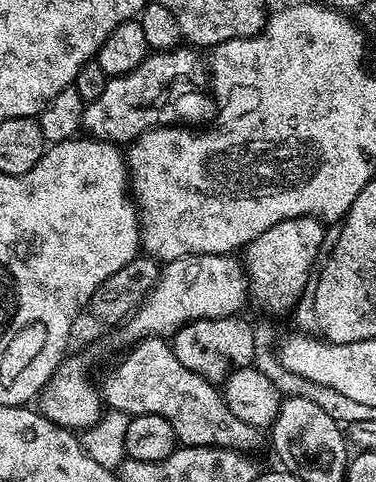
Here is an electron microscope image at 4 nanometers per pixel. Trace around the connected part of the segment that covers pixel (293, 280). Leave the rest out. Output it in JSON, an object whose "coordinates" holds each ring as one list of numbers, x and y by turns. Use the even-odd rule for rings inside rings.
{"coordinates":[[292,218,267,228,267,232,263,232,249,243,244,251,246,254,245,258,243,257,243,265,249,276,252,297,255,302,257,298,258,304,263,309,270,310,273,314,285,314,300,300,305,285,307,290,311,275,322,257,324,229,326,230,326,227,316,218],[313,265,315,265,314,270],[309,273,311,273,310,278]]}

